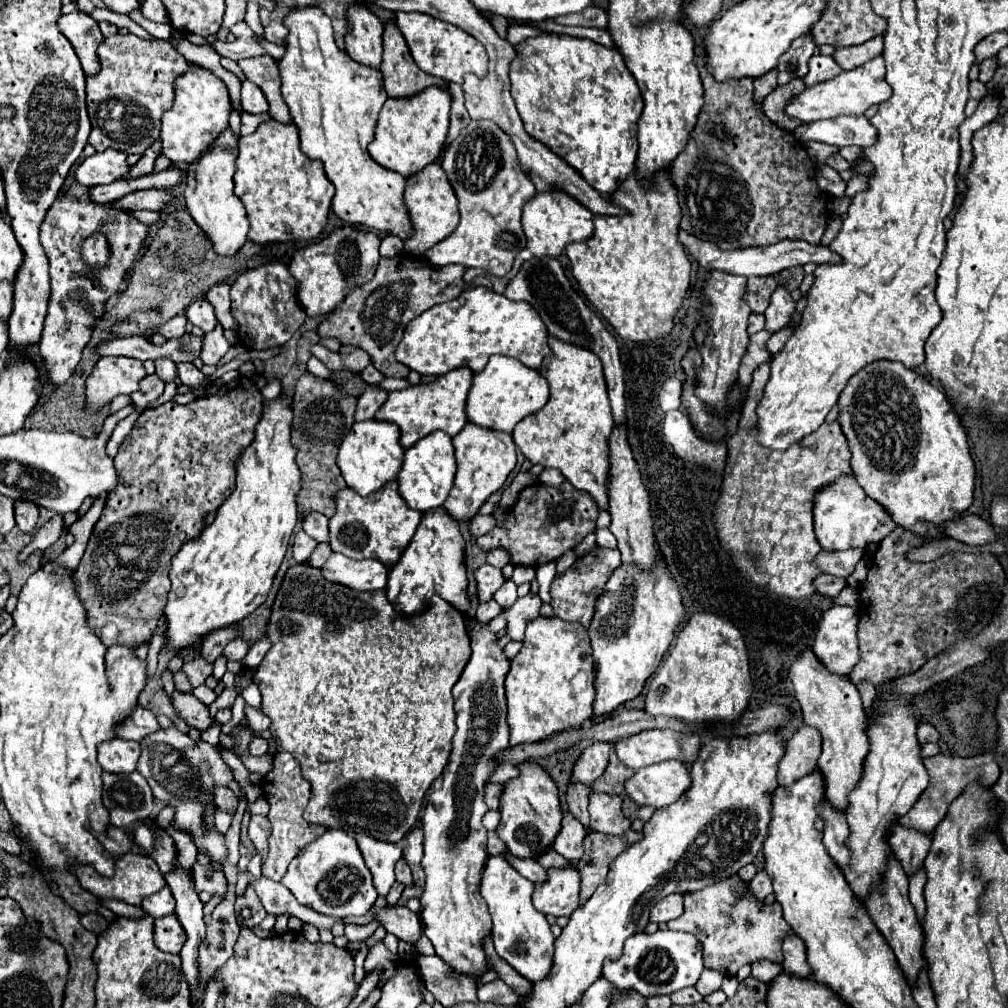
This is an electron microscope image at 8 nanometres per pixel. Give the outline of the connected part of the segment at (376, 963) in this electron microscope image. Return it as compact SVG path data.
M379 940L375 942L375 946L369 950L369 956L365 960L365 972L371 972L375 968L395 968L397 966L397 954L389 952L385 942Z

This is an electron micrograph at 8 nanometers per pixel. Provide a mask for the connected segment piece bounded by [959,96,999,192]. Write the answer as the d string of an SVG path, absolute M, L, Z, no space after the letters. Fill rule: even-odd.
M985 96L979 102L979 108L975 110L975 114L971 118L967 118L961 126L961 168L959 168L959 192L965 190L965 182L963 176L971 164L971 136L975 130L979 130L981 126L985 126L987 122L991 122L999 112L999 98L995 96Z

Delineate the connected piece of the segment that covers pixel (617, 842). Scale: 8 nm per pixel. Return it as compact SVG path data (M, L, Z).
M591 830L585 836L585 840L583 840L585 854L579 860L579 864L577 864L579 876L581 876L581 894L579 894L579 904L581 906L591 898L595 888L601 882L605 882L609 864L621 852L625 852L629 846L639 842L639 838L643 838L643 834L641 832L633 832L633 830L627 830L619 838L609 836L609 834L599 834L595 830Z

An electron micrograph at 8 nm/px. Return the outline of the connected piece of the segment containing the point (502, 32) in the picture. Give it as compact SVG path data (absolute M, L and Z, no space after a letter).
M487 11L482 12L482 15L491 19L490 22L492 23L496 32L499 34L499 36L501 36L501 38L506 40L507 29L509 27L507 19L502 17L502 16L492 14L492 13L487 12Z

